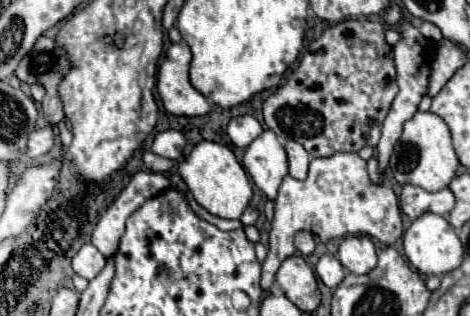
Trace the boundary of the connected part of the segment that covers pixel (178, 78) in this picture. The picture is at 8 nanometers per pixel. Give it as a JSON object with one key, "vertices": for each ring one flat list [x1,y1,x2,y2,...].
{"vertices":[[182,41,166,51,166,59,158,71,158,93,166,111,172,115,200,117,210,111,206,97,198,93,188,79,190,63,192,53]]}

